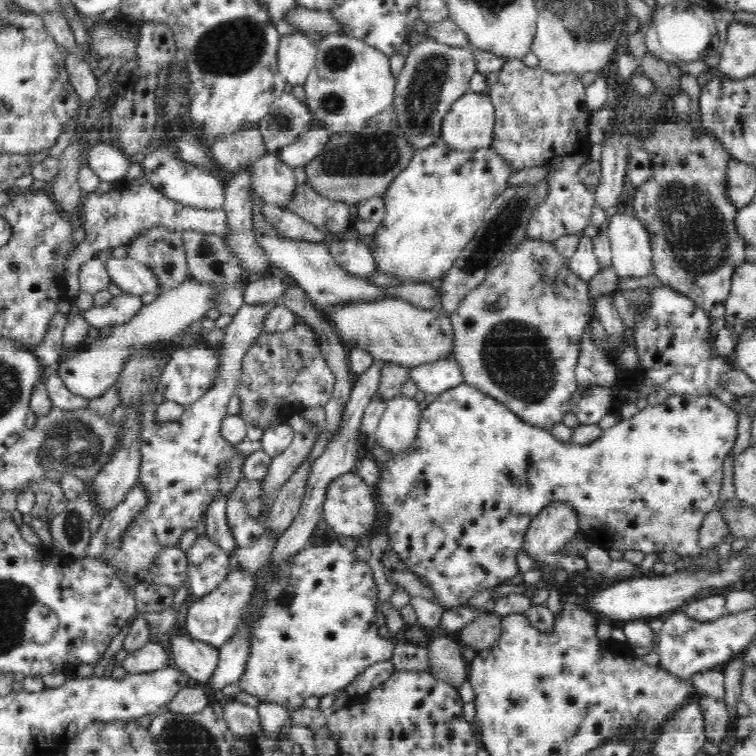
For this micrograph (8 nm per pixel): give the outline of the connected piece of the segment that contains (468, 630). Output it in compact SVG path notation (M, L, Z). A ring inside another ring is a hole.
M486 611L461 628L456 638L462 646L468 645L475 652L487 652L498 642L502 631L502 617L494 611Z

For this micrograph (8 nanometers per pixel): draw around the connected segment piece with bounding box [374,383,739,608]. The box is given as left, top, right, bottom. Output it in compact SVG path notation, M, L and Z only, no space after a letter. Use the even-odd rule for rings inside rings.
M462 383L460 386L449 388L448 391L440 393L431 404L423 405L422 416L418 434L414 440L414 446L402 454L391 454L388 452L388 460L384 466L380 466L380 478L376 480L374 488L378 507L381 511L380 526L375 532L388 534L390 544L387 552L394 552L400 560L408 566L408 572L418 576L419 580L433 590L435 602L447 608L455 605L465 604L476 592L498 586L508 579L514 578L519 573L516 556L524 549L525 536L532 519L552 503L568 503L572 510L576 511L579 530L589 539L591 545L604 548L606 551L617 549L640 550L647 554L674 551L677 555L692 557L698 560L704 551L698 546L698 533L702 520L710 510L716 508L720 502L720 491L723 480L722 463L725 457L732 452L738 431L738 416L735 416L732 408L720 401L713 395L690 396L689 394L672 394L662 404L648 405L628 420L620 420L616 426L603 431L598 440L590 444L579 446L570 441L568 444L554 438L550 431L544 428L530 427L523 422L516 413L512 413L504 404L492 396L478 390L478 388Z

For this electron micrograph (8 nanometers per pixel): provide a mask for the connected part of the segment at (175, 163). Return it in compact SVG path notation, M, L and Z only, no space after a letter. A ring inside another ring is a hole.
M167 144L150 149L150 152L146 156L142 156L141 160L144 177L148 178L152 186L160 189L160 192L168 195L168 198L193 207L223 209L226 191L222 179L206 172L203 168L178 160L173 156L173 152Z

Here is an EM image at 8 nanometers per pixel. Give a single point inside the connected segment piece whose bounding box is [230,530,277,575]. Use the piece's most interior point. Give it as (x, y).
(259, 554)

